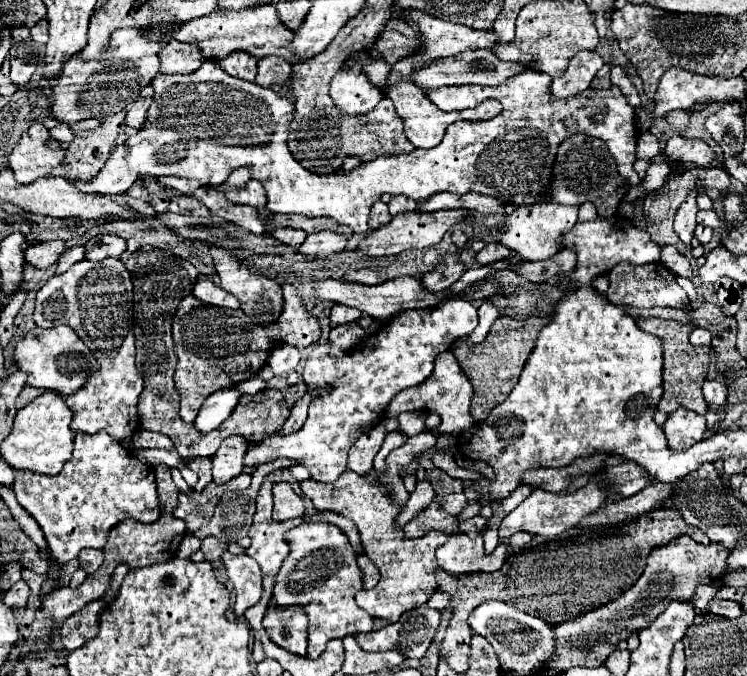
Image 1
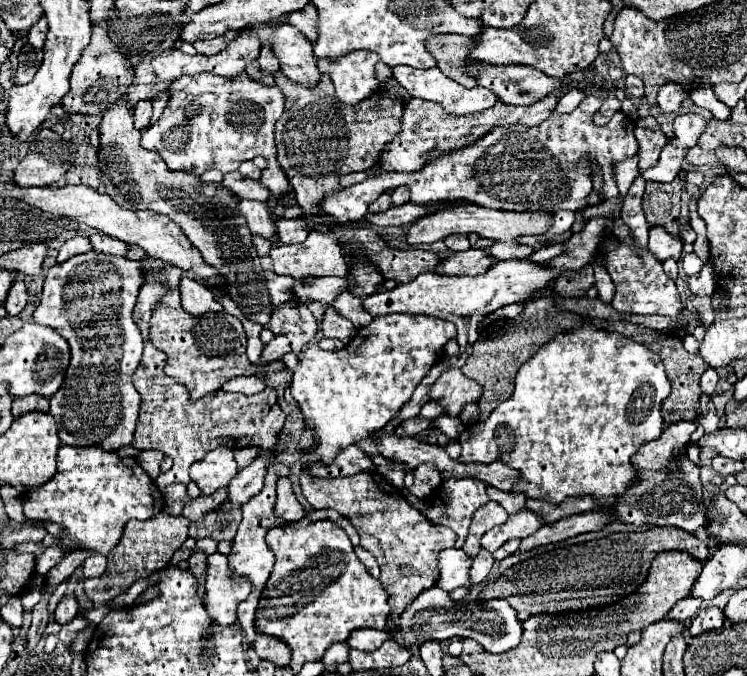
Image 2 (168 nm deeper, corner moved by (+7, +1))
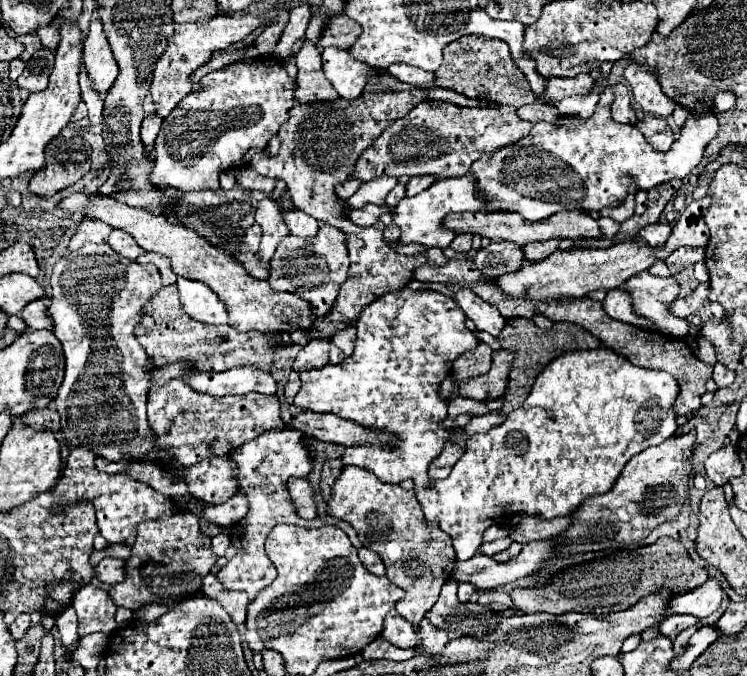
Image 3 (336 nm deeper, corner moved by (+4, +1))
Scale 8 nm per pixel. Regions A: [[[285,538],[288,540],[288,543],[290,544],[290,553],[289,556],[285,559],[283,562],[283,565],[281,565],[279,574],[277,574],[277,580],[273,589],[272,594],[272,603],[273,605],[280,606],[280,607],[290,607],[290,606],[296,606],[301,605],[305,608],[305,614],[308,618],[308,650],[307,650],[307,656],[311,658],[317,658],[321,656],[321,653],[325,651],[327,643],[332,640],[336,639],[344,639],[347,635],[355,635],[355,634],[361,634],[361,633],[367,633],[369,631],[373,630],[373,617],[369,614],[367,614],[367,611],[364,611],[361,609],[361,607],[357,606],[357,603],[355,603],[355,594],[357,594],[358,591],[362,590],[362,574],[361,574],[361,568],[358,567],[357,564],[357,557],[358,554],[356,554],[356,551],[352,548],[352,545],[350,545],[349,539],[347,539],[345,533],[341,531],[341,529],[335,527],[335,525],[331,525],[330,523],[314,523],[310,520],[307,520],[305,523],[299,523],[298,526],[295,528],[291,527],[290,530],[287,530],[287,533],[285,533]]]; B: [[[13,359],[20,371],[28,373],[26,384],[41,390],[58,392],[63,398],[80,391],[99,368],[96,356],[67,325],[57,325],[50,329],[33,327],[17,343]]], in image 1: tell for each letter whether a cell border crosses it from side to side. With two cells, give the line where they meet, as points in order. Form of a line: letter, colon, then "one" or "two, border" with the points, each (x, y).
A: one
B: one

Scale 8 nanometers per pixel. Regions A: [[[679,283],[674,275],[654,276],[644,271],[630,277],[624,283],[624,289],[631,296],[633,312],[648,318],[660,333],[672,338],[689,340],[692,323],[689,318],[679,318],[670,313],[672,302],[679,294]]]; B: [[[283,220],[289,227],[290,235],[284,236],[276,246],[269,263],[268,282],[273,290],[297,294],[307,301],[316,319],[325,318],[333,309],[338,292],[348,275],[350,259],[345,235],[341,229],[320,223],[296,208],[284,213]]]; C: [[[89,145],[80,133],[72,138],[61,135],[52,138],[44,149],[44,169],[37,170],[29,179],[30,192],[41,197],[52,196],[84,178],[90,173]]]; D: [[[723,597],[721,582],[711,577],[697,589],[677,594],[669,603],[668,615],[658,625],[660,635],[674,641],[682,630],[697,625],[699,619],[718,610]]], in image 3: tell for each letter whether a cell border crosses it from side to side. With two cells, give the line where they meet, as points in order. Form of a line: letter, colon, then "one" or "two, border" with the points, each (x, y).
A: one
B: two, border (320, 223), (318, 230), (311, 236), (290, 235)
C: one
D: two, border (668, 615), (670, 613), (690, 613), (698, 619)

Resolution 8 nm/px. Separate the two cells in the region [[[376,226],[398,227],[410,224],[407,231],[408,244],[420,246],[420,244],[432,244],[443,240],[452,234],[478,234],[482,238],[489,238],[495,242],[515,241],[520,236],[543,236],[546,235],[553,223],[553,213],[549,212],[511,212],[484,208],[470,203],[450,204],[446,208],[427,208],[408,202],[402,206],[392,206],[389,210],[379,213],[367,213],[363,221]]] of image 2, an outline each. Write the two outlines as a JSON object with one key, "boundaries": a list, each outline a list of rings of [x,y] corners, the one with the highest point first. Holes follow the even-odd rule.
{"boundaries":[[[[408,202],[402,206],[392,206],[389,210],[379,213],[367,213],[364,215],[363,221],[370,222],[376,226],[384,227],[398,227],[405,226],[405,224],[412,224],[415,221],[426,216],[427,213],[433,213],[436,208],[427,208],[421,205],[412,204]]],[[[470,203],[450,204],[446,208],[438,208],[433,213],[412,223],[407,231],[408,244],[420,246],[420,244],[432,244],[443,240],[452,234],[478,234],[482,238],[489,238],[495,242],[515,241],[520,236],[543,236],[546,235],[553,223],[553,213],[549,212],[511,212],[484,208]]]]}

